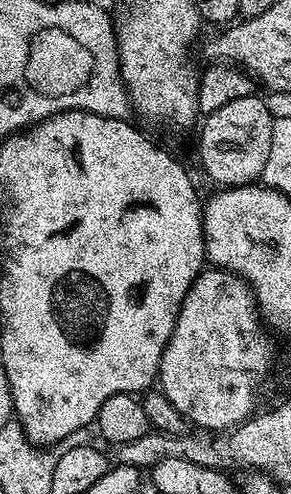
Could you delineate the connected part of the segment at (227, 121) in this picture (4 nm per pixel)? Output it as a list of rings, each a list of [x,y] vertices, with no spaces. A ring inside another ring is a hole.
[[[257,95],[235,99],[235,103],[227,103],[219,111],[208,114],[200,122],[201,138],[197,141],[197,153],[206,175],[221,187],[254,184],[267,167],[274,128],[274,117]]]

